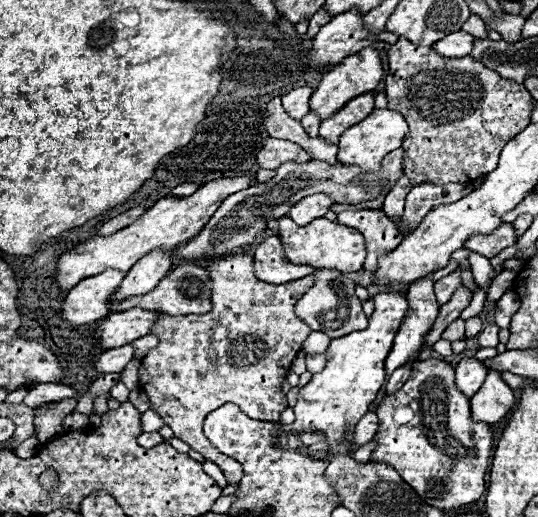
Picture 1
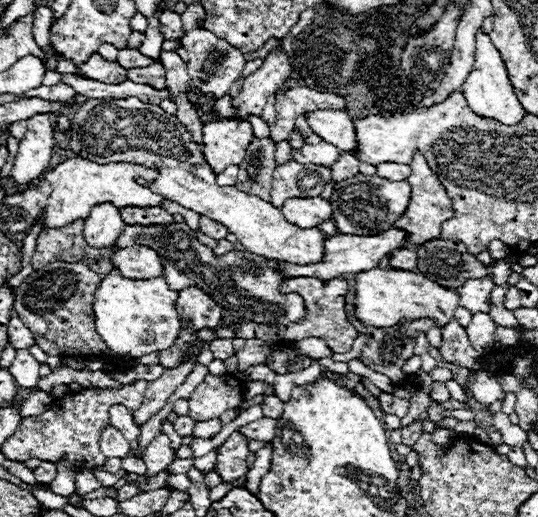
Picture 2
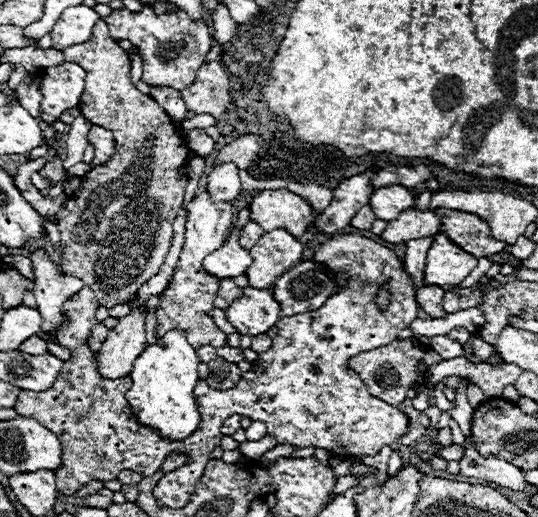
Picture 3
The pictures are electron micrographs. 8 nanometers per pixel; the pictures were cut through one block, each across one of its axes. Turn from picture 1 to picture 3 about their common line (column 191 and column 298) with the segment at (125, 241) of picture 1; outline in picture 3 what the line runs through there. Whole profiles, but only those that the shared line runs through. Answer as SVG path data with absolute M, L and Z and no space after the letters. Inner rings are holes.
M264 190L250 204L250 220L264 232L282 228L302 238L314 222L312 206L290 190Z

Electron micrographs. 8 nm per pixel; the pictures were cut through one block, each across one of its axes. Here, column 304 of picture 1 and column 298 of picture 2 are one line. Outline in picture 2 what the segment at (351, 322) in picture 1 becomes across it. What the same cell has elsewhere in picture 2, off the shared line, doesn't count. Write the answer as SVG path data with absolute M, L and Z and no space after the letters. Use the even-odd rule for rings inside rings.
M182 222L182 224L170 224L170 226L126 226L124 232L118 236L116 246L128 248L132 244L148 244L150 248L156 248L160 252L162 264L164 264L164 278L168 286L176 292L188 286L196 286L212 296L216 304L220 304L226 310L232 310L232 314L244 322L256 322L256 324L294 324L302 322L306 316L306 306L300 294L290 292L284 294L280 284L288 280L278 268L274 268L272 260L252 254L252 252L228 252L226 256L216 258L212 248L200 244L194 236L194 232Z

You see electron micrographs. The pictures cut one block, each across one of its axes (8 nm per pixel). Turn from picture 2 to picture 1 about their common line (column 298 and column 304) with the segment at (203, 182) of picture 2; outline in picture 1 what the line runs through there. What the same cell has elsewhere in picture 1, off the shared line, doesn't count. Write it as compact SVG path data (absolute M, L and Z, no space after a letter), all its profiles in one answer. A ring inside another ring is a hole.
M284 216L278 220L278 224L280 224L278 234L284 244L284 252L292 264L308 264L314 268L328 268L328 270L340 270L340 272L362 270L366 248L364 248L362 234L356 232L354 228L340 226L326 218L316 218L308 226L298 226L288 216Z

